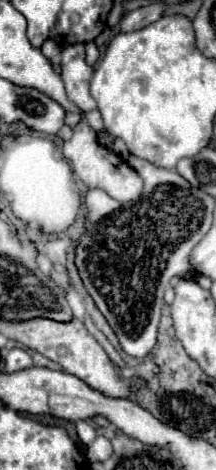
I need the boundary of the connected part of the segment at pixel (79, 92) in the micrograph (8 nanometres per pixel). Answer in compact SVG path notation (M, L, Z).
M69 45L63 49L61 59L61 79L65 83L67 97L81 109L93 111L97 109L95 99L89 95L89 79L93 69L85 63L85 45Z

